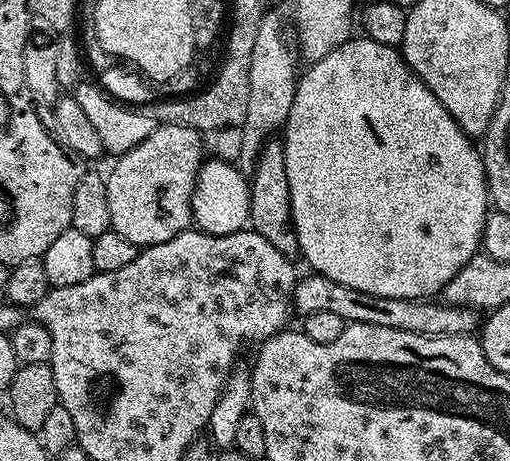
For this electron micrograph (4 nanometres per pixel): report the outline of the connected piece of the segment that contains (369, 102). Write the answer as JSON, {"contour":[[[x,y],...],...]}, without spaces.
{"contour":[[[358,35],[324,55],[324,59],[313,62],[309,68],[303,77],[301,74],[297,78],[292,107],[284,126],[284,159],[288,167],[292,219],[301,260],[306,260],[311,265],[309,268],[320,276],[336,279],[336,283],[344,283],[344,287],[356,287],[356,291],[364,291],[368,295],[416,301],[441,294],[452,275],[456,275],[456,271],[460,271],[468,259],[476,256],[482,244],[488,212],[488,190],[486,168],[482,165],[479,146],[466,136],[456,119],[448,115],[444,103],[440,103],[440,99],[428,91],[425,83],[414,74],[409,63],[393,45],[376,43],[368,36]]]}

